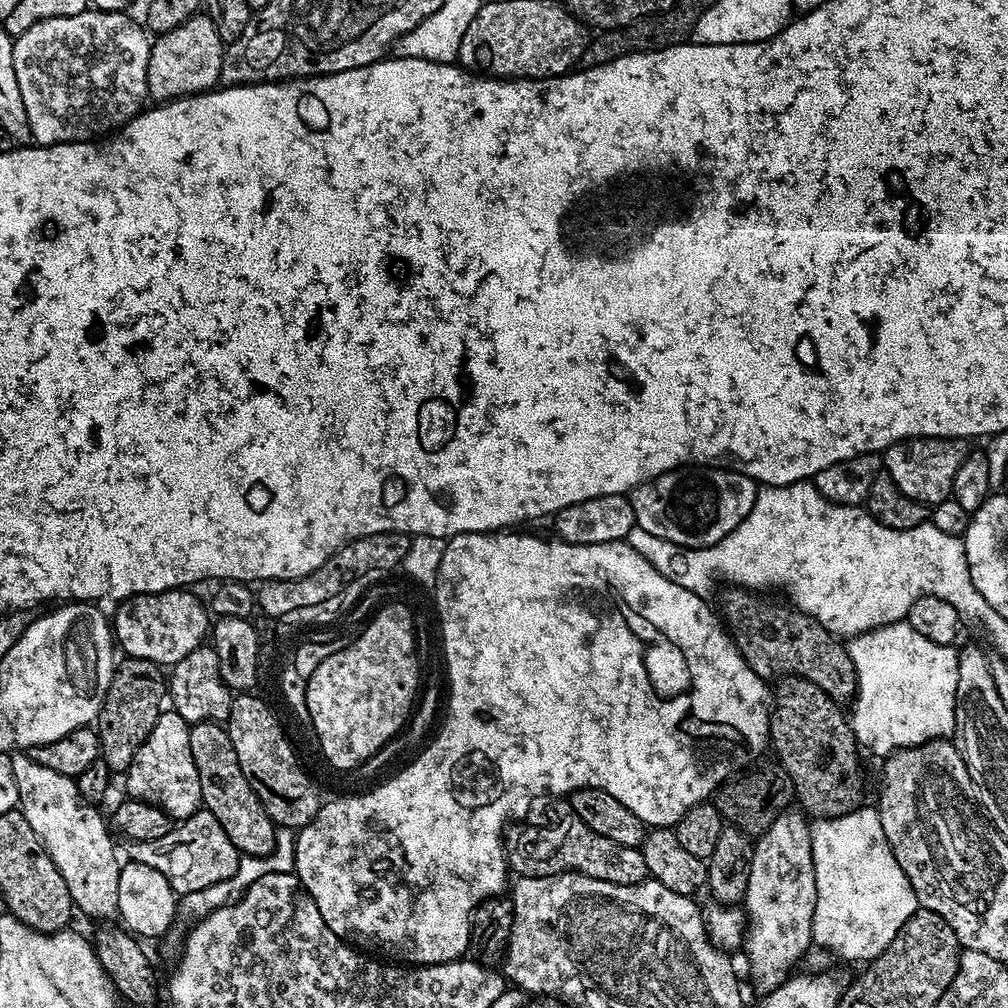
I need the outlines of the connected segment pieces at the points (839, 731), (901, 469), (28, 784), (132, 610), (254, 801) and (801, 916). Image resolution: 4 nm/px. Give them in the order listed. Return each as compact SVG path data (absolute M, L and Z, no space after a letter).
M800 682L777 708L771 709L768 722L771 751L780 755L778 764L793 780L799 807L818 820L850 814L862 804L858 743L849 717L840 708L818 685Z
M912 438L899 446L892 446L883 453L887 475L892 477L898 490L925 506L935 506L952 496L952 483L958 474L958 466L962 466L966 455L961 441L956 438Z
M27 754L13 755L12 769L14 782L20 791L18 810L24 815L26 822L30 822L34 834L38 834L38 838L44 843L48 856L58 866L77 911L102 920L112 917L115 919L119 915L118 878L122 864L121 861L116 861L116 848L112 845L114 836L105 817L104 820L100 817L101 809L80 797L80 791L73 777L64 776L57 770L39 764Z
M191 591L153 592L123 601L117 607L120 609L116 612L116 620L114 616L114 640L119 651L124 651L123 655L133 660L171 666L201 647L210 632L210 612L204 600L188 592Z
M216 722L191 725L190 754L196 767L195 779L198 781L198 796L203 807L218 818L222 830L234 842L234 846L245 857L268 856L276 848L277 825L272 823L264 803L254 794L248 779L236 765L234 746L228 737L227 727Z
M781 811L755 841L749 862L749 884L742 901L746 913L742 952L748 955L748 964L756 975L756 984L764 994L773 992L779 984L783 984L789 971L787 968L800 955L801 959L813 945L816 883L808 833L810 824L803 811L792 811Z

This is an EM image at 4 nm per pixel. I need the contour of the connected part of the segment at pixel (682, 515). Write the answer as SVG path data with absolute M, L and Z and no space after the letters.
M680 470L661 472L654 479L638 485L630 493L638 527L658 538L669 540L672 544L679 544L685 550L713 548L720 541L726 539L748 517L756 501L757 481L753 480L751 476L745 476L743 471L732 471L736 472L708 472L705 476L700 472Z

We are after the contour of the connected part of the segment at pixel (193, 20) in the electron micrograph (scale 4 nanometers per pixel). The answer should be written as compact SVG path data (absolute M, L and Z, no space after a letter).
M206 14L191 16L182 26L169 32L161 32L151 41L149 68L146 70L148 96L156 102L176 100L180 96L196 96L199 92L211 92L220 84L222 58L226 47L222 38L218 38L218 30L214 30L214 22Z

